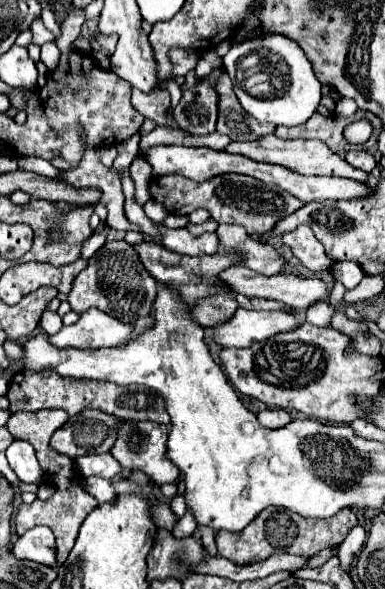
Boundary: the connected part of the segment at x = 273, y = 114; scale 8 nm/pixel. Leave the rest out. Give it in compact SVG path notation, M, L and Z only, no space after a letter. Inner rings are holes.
M263 34L241 44L231 42L231 50L223 58L223 68L233 82L241 106L259 122L299 126L305 124L319 106L321 82L299 44L287 36Z

